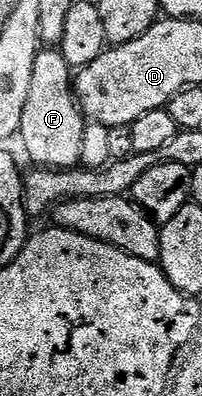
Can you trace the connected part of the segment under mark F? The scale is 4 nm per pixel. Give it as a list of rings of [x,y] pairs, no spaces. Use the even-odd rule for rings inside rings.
[[[42,48],[32,68],[32,84],[24,104],[24,120],[20,131],[22,146],[38,168],[68,170],[80,163],[80,144],[84,144],[84,128],[88,125],[74,96],[72,67],[61,49]]]

